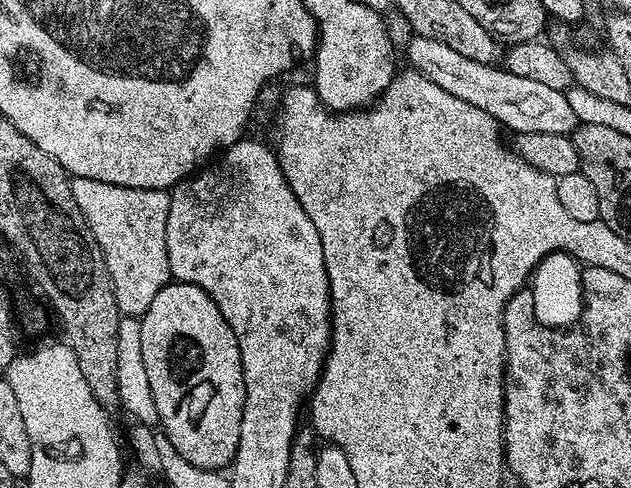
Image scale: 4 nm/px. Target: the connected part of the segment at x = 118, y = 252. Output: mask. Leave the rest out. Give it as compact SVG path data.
M70 177L70 186L72 199L76 199L76 207L80 207L104 255L119 314L141 319L152 299L156 299L156 291L172 280L166 246L169 192L165 189L120 187L116 183L100 183L100 179L83 177Z

